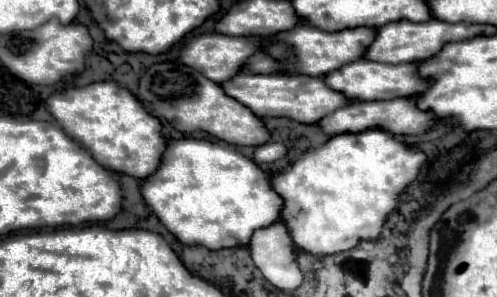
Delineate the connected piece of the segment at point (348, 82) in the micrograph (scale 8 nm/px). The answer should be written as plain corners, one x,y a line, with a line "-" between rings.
359,59
355,63
343,65
341,69
335,69
325,75
325,83
335,89
345,93
351,99
359,101
377,101
377,99
395,99
395,97
405,97
405,95
421,95
431,87
431,79
423,79
417,73
417,63
401,63
401,67
389,67
389,63
377,63
369,59

